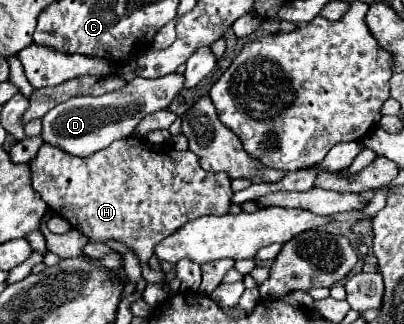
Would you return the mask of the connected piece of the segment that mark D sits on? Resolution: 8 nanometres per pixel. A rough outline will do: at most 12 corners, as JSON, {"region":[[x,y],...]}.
{"region":[[183,74],[135,78],[43,116],[41,138],[85,158],[131,136]]}

